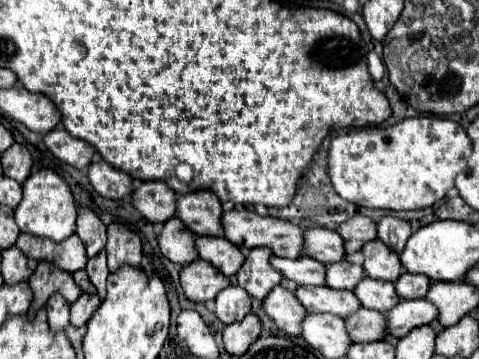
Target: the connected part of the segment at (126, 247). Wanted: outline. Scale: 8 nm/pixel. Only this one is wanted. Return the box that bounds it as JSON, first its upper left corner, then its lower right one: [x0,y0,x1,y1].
[107,223,141,271]

